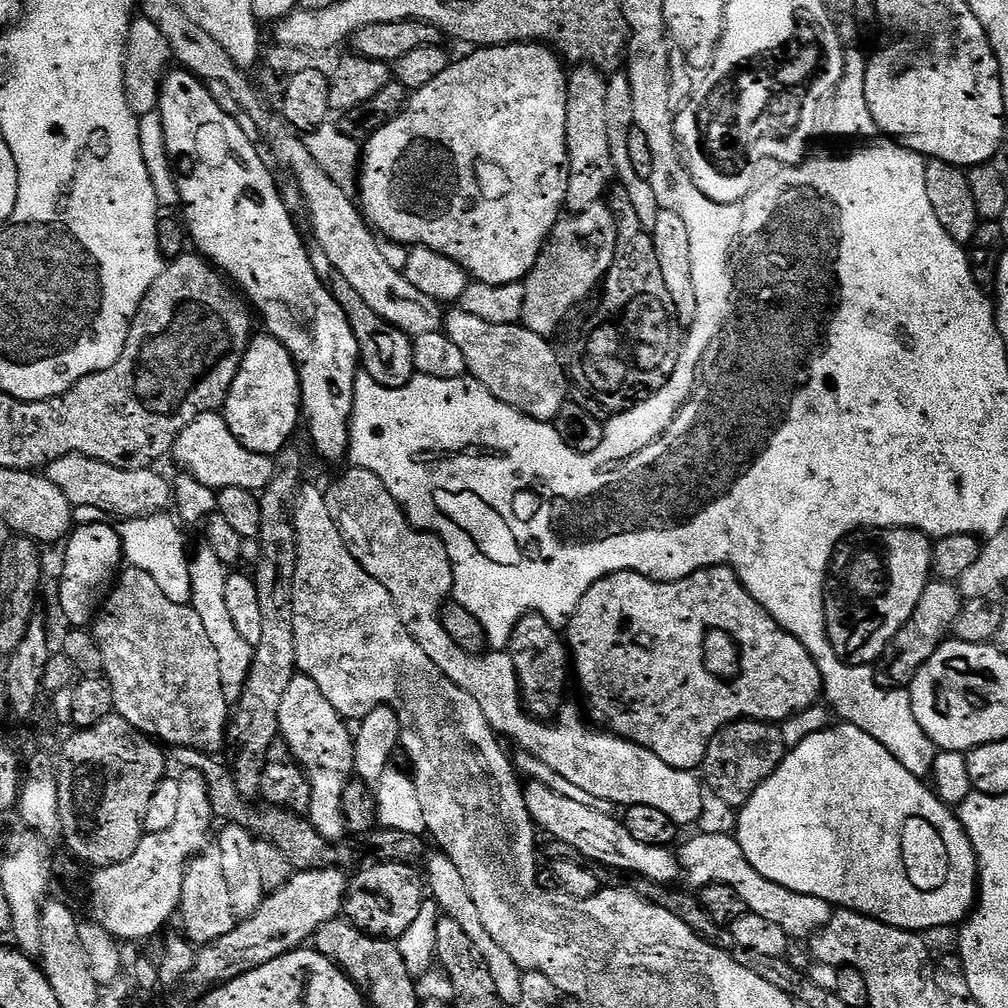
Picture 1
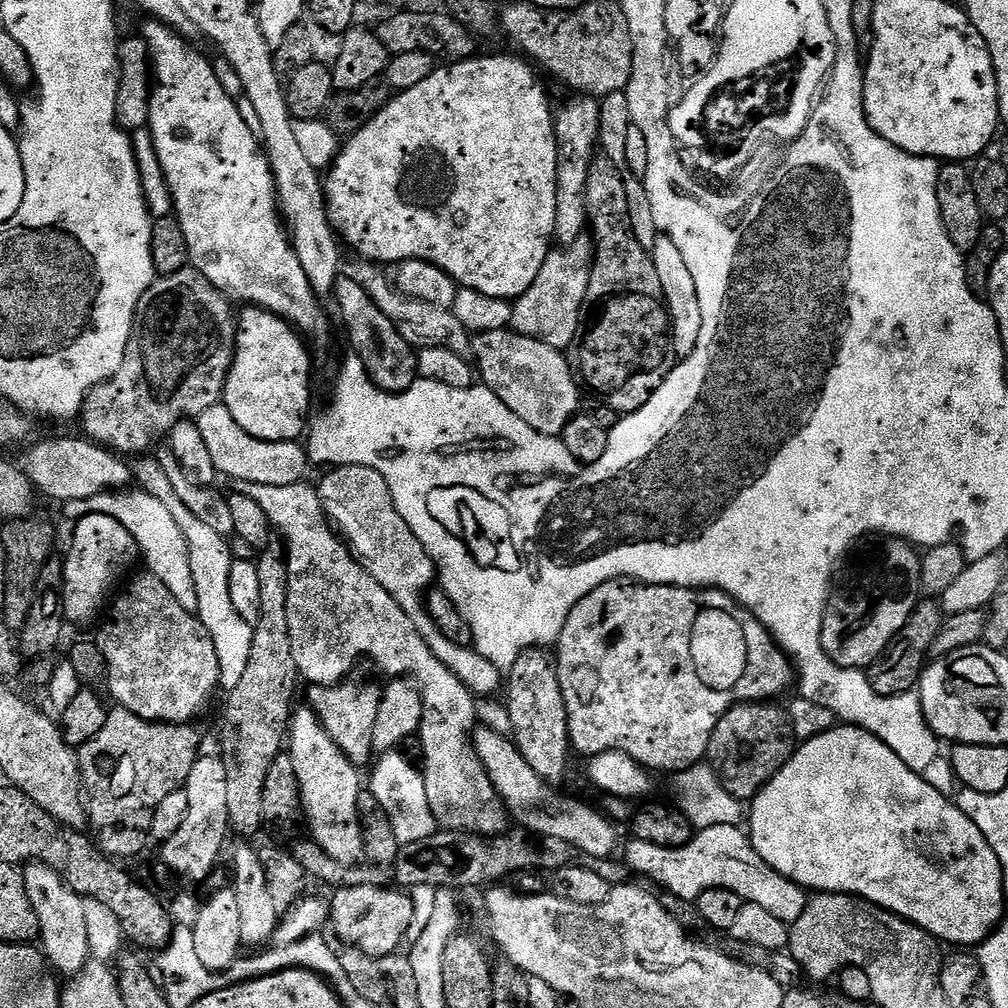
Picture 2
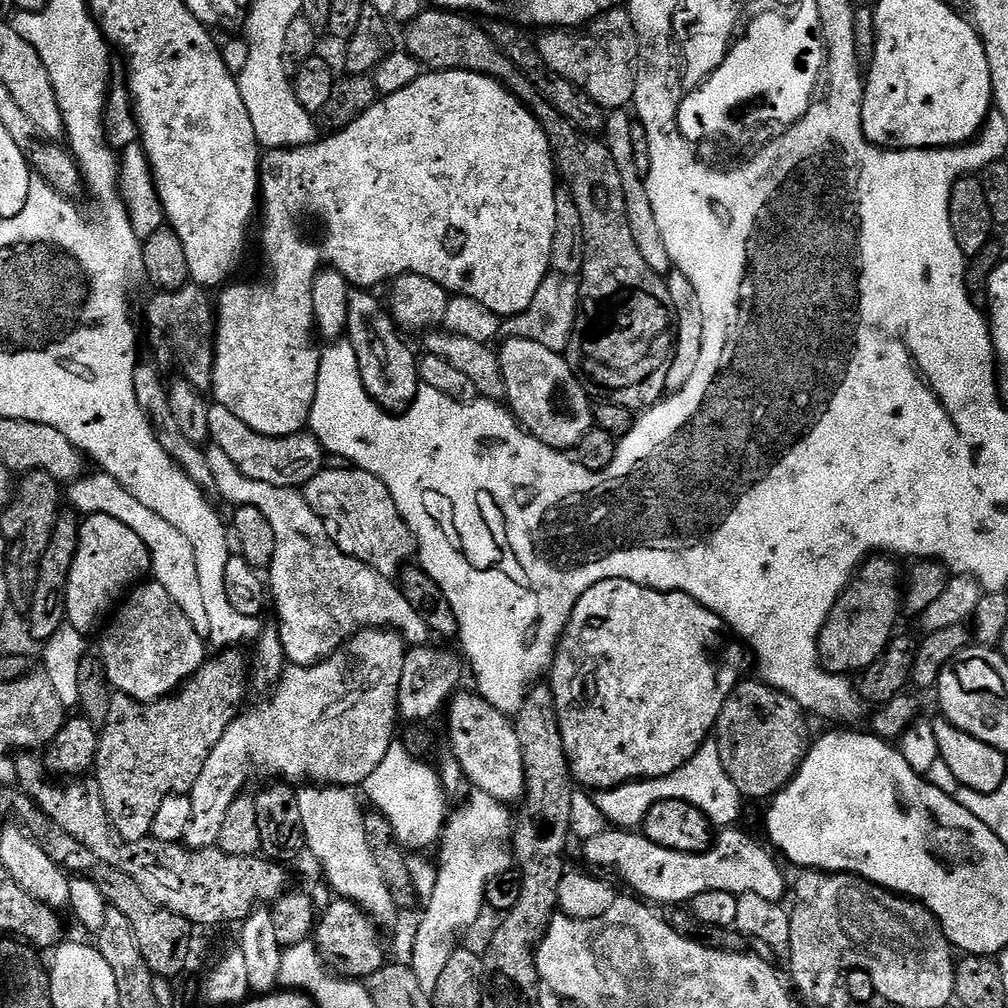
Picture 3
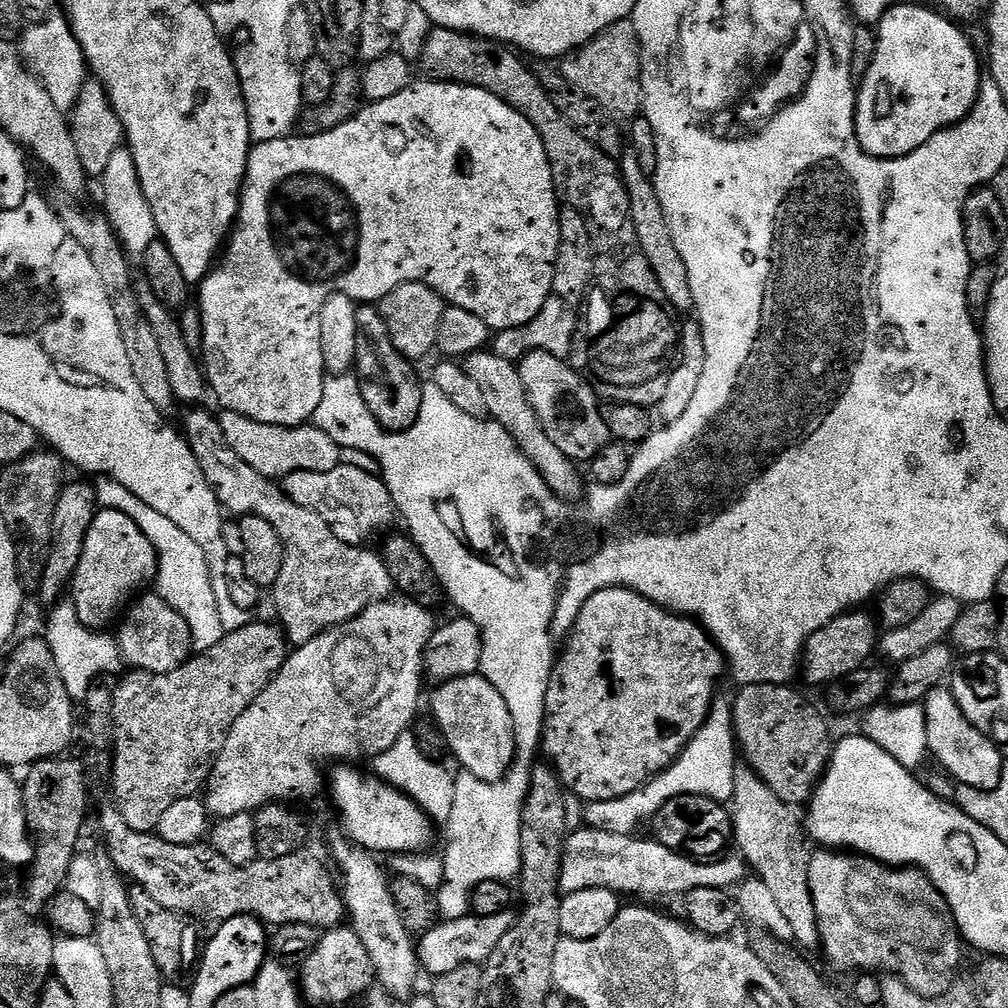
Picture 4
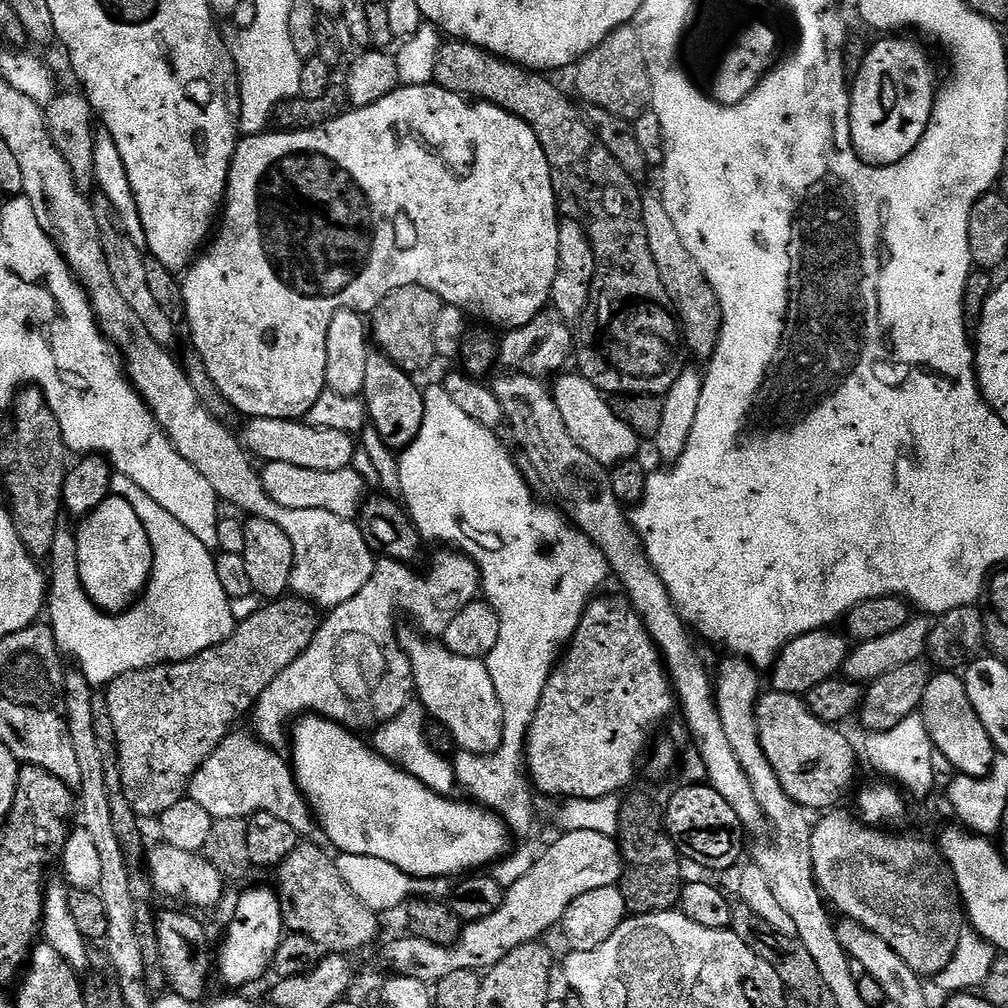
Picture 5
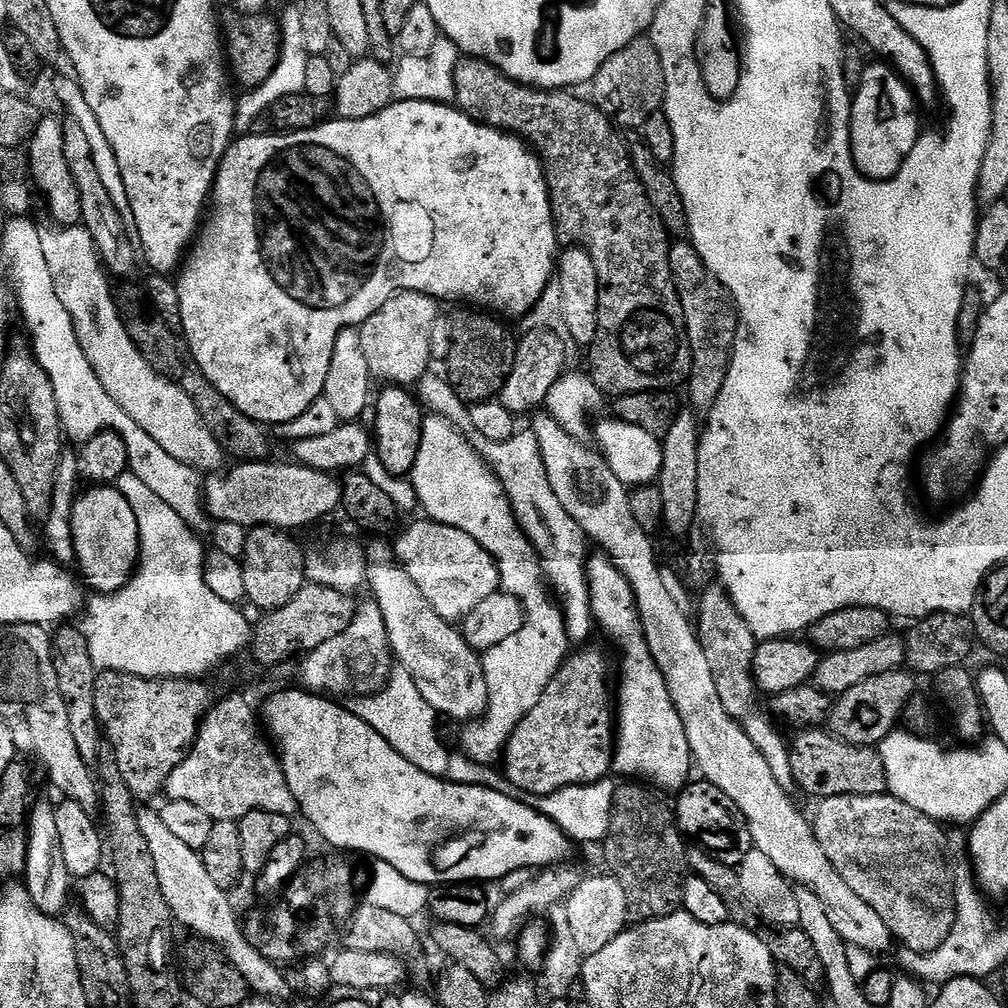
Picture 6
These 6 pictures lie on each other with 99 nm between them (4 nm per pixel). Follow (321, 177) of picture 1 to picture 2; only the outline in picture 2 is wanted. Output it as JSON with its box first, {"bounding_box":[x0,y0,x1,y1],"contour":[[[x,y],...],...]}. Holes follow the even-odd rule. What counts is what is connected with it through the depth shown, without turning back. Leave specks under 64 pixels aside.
{"bounding_box":[358,262,472,356],"contour":[[[364,262],[359,266],[361,268],[358,279],[366,290],[366,294],[370,294],[370,298],[378,306],[378,310],[382,310],[382,314],[386,314],[386,318],[390,318],[390,322],[394,322],[398,334],[402,334],[402,338],[406,338],[406,342],[413,350],[442,346],[446,350],[454,350],[454,354],[459,356],[468,356],[471,353],[472,336],[466,330],[466,326],[462,326],[462,322],[458,322],[458,318],[454,318],[451,310],[430,306],[428,302],[418,302],[409,296],[402,295],[399,290],[394,290],[393,281],[389,277],[387,280],[380,273],[383,271],[371,262]]]}

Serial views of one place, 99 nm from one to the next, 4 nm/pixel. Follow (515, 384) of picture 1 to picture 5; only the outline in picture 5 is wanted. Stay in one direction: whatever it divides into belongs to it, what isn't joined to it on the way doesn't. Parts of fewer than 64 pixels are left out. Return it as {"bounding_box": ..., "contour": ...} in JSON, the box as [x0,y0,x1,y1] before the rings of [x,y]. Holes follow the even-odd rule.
{"bounding_box":[550,374,642,466],"contour":[[[579,374],[564,375],[555,377],[556,385],[551,385],[550,391],[558,406],[558,414],[562,414],[562,422],[573,442],[582,446],[582,450],[586,450],[590,458],[605,466],[615,466],[633,459],[642,444],[641,437],[634,430],[630,430],[630,426],[626,426],[622,418],[614,414],[611,403],[586,377]]]}

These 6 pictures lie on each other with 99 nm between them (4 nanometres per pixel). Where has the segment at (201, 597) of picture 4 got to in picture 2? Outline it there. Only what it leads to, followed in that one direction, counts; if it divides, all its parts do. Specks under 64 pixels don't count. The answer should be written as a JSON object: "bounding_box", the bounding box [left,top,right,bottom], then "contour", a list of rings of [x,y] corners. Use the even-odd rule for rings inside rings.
{"bounding_box":[63,490,198,613],"contour":[[[113,490],[94,494],[94,498],[70,500],[63,505],[64,512],[72,522],[81,520],[90,514],[106,514],[106,518],[114,518],[118,522],[122,522],[122,526],[126,526],[126,530],[130,530],[134,542],[140,547],[143,563],[144,560],[148,563],[147,571],[151,575],[157,576],[162,582],[162,586],[166,586],[166,590],[170,590],[170,594],[174,594],[174,598],[178,598],[178,602],[182,602],[182,606],[186,606],[186,610],[196,613],[198,590],[194,590],[194,574],[190,574],[188,543],[182,530],[178,530],[178,522],[174,522],[170,510],[166,510],[166,506],[162,506],[162,502],[158,502],[158,498],[154,498],[154,494],[143,490],[132,491]]]}

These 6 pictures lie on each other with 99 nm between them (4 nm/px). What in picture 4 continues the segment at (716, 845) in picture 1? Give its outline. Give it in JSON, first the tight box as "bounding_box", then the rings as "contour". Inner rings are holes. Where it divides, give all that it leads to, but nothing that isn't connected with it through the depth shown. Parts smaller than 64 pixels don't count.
{"bounding_box":[560,826,746,898],"contour":[[[589,826],[581,827],[577,832],[575,829],[564,842],[560,867],[560,891],[564,894],[591,888],[605,888],[617,894],[629,892],[632,896],[680,898],[690,890],[696,890],[698,886],[732,890],[746,876],[746,865],[736,854],[725,855],[711,862],[693,860],[691,856],[684,856],[681,852],[662,846],[654,838],[639,840],[639,835],[636,834],[623,836],[606,833]]]}

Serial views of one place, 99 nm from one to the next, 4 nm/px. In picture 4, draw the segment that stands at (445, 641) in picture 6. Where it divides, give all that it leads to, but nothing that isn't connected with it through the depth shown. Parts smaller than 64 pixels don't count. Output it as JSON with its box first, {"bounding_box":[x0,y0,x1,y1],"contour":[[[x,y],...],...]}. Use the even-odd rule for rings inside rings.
{"bounding_box":[432,675,516,782],"contour":[[[482,675],[454,676],[451,680],[445,680],[435,685],[432,692],[432,716],[444,735],[450,751],[456,755],[459,767],[465,772],[474,774],[476,778],[482,778],[486,782],[501,780],[508,769],[512,767],[512,761],[516,758],[516,735],[514,734],[514,722],[510,718],[510,706],[506,706],[506,698],[494,690],[494,686]]]}

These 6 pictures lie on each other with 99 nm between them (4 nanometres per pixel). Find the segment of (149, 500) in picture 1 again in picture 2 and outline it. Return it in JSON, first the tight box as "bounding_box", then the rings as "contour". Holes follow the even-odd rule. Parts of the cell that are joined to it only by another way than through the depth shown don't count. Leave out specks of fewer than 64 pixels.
{"bounding_box":[22,436,133,502],"contour":[[[64,436],[61,440],[37,439],[27,449],[29,452],[22,459],[22,467],[41,497],[49,496],[59,502],[85,500],[94,498],[94,494],[127,489],[133,483],[133,469],[129,465],[127,468],[117,453],[94,440],[77,436]]]}

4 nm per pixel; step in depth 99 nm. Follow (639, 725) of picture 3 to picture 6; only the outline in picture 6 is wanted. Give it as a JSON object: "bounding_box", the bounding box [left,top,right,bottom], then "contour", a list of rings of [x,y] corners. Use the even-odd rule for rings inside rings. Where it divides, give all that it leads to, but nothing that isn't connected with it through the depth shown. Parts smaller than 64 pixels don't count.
{"bounding_box":[502,647,614,796],"contour":[[[581,647],[565,659],[534,710],[530,710],[530,714],[518,722],[508,740],[508,747],[502,753],[502,772],[522,792],[546,796],[564,787],[594,785],[613,771],[614,676],[608,673],[607,654],[600,648],[590,647]]]}

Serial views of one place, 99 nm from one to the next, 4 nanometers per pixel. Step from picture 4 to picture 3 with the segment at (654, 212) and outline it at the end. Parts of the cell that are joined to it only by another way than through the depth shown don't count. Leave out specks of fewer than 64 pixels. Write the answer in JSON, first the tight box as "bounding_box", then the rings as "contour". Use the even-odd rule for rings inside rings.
{"bounding_box":[604,109,673,277],"contour":[[[613,109],[605,117],[604,140],[610,150],[614,164],[618,166],[621,175],[623,196],[626,198],[627,221],[630,223],[630,232],[641,251],[642,258],[655,273],[665,277],[673,269],[673,262],[666,253],[666,242],[663,241],[658,222],[654,217],[652,195],[647,181],[638,174],[634,161],[633,128],[634,123],[631,113],[627,109]]]}

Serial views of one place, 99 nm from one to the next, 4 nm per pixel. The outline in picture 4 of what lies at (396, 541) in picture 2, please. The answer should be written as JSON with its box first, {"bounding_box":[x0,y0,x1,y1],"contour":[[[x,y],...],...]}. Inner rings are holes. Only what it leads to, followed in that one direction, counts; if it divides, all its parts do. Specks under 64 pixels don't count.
{"bounding_box":[282,462,398,536],"contour":[[[341,462],[334,470],[302,470],[290,474],[284,477],[282,487],[286,495],[298,502],[298,506],[314,509],[333,528],[345,533],[353,532],[356,536],[372,536],[390,527],[392,519],[398,516],[390,490],[384,485],[383,479],[373,472],[367,472],[356,464]]]}

